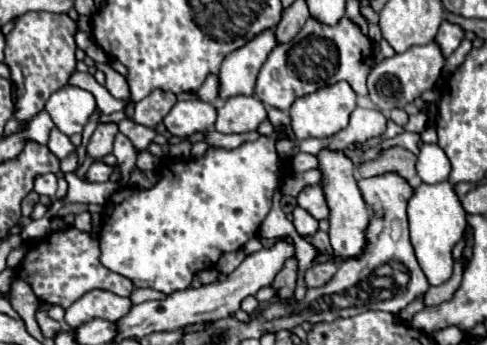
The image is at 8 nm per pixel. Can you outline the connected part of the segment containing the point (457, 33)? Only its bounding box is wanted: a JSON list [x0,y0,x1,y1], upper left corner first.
[434,21,464,57]

